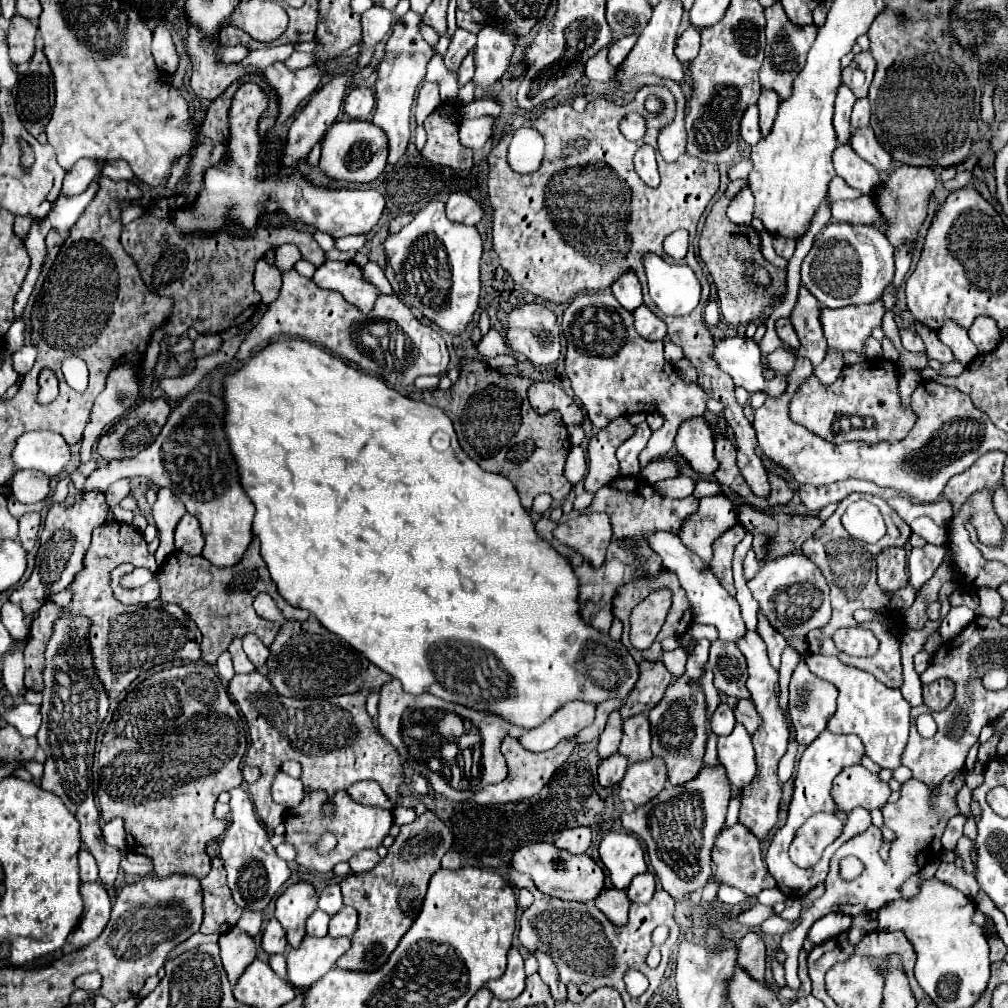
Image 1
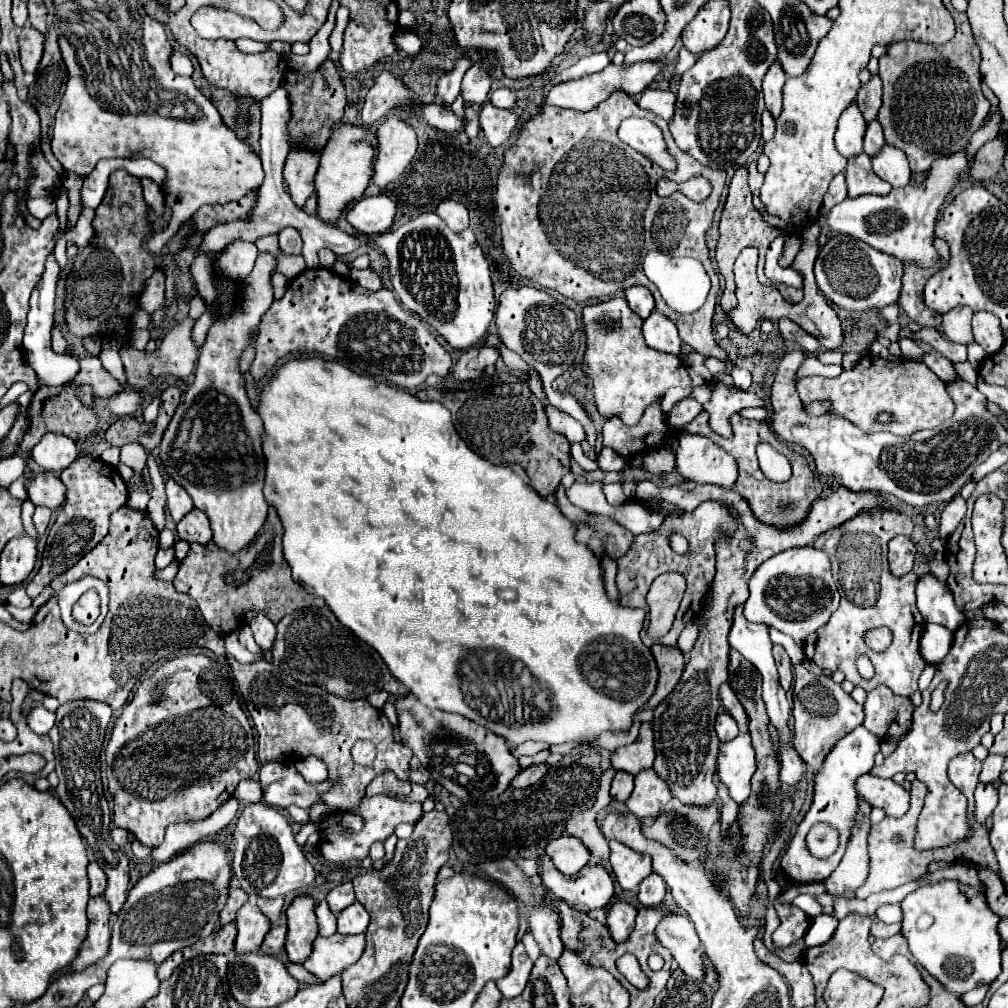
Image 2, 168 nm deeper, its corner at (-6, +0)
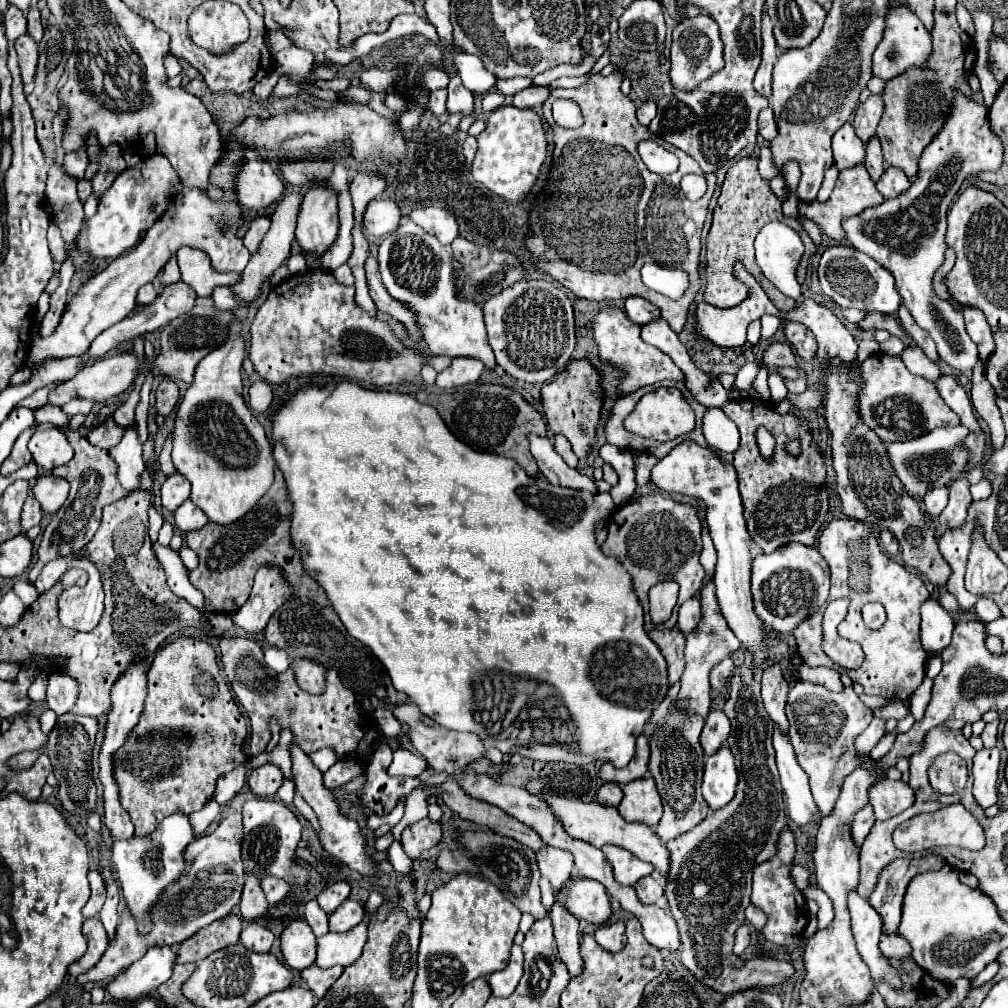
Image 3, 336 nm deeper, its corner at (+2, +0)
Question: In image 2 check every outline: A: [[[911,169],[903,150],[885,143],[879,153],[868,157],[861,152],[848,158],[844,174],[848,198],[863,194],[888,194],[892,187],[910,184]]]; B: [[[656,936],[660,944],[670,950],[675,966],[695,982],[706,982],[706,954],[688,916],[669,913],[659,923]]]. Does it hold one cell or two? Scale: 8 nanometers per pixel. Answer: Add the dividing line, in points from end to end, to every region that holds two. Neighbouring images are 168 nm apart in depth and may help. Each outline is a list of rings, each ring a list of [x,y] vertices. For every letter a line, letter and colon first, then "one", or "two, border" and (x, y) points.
A: two, border (870, 157), (871, 168), (891, 187)
B: one

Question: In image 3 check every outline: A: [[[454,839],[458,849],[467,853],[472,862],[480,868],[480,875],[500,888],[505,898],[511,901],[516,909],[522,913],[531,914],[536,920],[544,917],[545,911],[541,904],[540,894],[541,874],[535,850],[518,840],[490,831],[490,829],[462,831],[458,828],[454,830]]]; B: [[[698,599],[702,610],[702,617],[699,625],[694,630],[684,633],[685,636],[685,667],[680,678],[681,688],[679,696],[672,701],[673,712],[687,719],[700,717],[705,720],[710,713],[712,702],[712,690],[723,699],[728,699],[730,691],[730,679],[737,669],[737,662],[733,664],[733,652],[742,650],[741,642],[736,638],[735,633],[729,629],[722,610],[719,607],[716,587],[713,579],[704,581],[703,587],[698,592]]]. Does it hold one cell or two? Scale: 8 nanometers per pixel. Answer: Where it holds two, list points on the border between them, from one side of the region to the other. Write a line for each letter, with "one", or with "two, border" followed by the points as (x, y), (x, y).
A: one
B: two, border (732, 656), (720, 659), (710, 669), (709, 680), (712, 689)

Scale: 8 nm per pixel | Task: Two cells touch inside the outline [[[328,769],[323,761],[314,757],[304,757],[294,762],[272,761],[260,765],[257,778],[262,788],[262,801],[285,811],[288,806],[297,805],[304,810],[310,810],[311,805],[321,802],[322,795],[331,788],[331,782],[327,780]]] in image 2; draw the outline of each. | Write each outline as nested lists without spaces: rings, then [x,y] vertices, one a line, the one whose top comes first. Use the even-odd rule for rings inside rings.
[[[304,757],[293,763],[299,774],[309,783],[322,783],[328,778],[327,766],[317,758]]]
[[[272,761],[260,765],[256,779],[263,790],[262,801],[283,811],[293,804],[310,810],[310,806],[321,802],[322,795],[331,788],[328,780],[307,782],[293,762]]]

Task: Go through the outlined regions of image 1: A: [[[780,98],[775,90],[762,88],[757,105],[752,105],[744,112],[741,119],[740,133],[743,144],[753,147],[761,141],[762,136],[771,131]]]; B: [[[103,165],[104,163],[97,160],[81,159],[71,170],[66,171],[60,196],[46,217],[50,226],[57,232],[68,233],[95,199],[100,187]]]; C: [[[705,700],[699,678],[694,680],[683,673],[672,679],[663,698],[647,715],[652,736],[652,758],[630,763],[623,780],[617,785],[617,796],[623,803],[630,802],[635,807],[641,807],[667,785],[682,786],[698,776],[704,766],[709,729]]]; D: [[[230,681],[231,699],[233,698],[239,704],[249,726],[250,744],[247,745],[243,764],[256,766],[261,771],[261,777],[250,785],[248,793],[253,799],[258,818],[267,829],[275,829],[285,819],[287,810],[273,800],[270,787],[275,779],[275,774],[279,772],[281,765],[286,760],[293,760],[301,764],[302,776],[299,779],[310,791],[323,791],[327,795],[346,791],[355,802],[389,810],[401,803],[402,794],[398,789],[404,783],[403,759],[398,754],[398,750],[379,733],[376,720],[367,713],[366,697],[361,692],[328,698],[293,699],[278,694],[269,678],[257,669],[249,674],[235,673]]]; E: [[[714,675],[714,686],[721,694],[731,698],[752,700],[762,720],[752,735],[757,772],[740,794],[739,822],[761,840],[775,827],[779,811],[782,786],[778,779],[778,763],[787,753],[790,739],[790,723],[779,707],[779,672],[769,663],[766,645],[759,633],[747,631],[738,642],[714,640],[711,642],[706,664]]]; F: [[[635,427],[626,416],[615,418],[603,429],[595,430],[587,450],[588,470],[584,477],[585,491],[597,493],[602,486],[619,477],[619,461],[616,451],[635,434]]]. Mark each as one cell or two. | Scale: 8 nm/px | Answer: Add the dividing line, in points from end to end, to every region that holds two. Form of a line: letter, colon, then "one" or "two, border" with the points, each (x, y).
A: two, border (757, 105), (758, 124), (762, 135)
B: two, border (99, 175), (96, 174), (80, 193), (70, 196), (60, 195)
C: two, border (652, 757), (658, 757), (663, 762), (667, 784)
D: two, border (345, 790), (357, 781), (372, 779), (378, 783), (394, 805)
E: two, border (736, 643), (745, 658), (748, 674), (745, 684), (752, 699)
F: one

